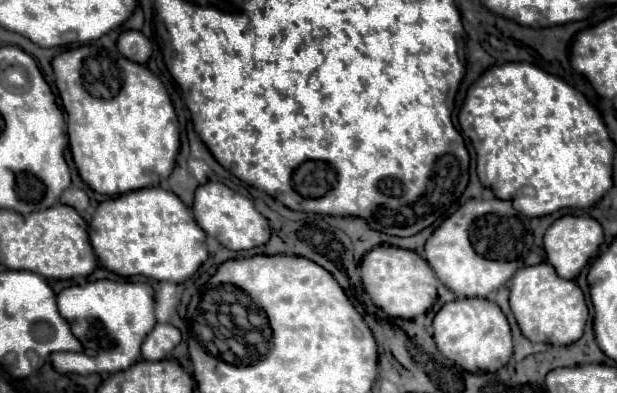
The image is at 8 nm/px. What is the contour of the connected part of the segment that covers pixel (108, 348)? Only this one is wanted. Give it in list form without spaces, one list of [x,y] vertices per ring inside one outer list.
[[[97,280],[81,286],[65,288],[57,296],[59,312],[71,322],[73,334],[81,344],[95,354],[85,352],[55,352],[51,364],[57,372],[93,374],[93,372],[119,372],[135,364],[141,356],[141,344],[155,326],[153,314],[153,288],[145,282],[113,282]]]

